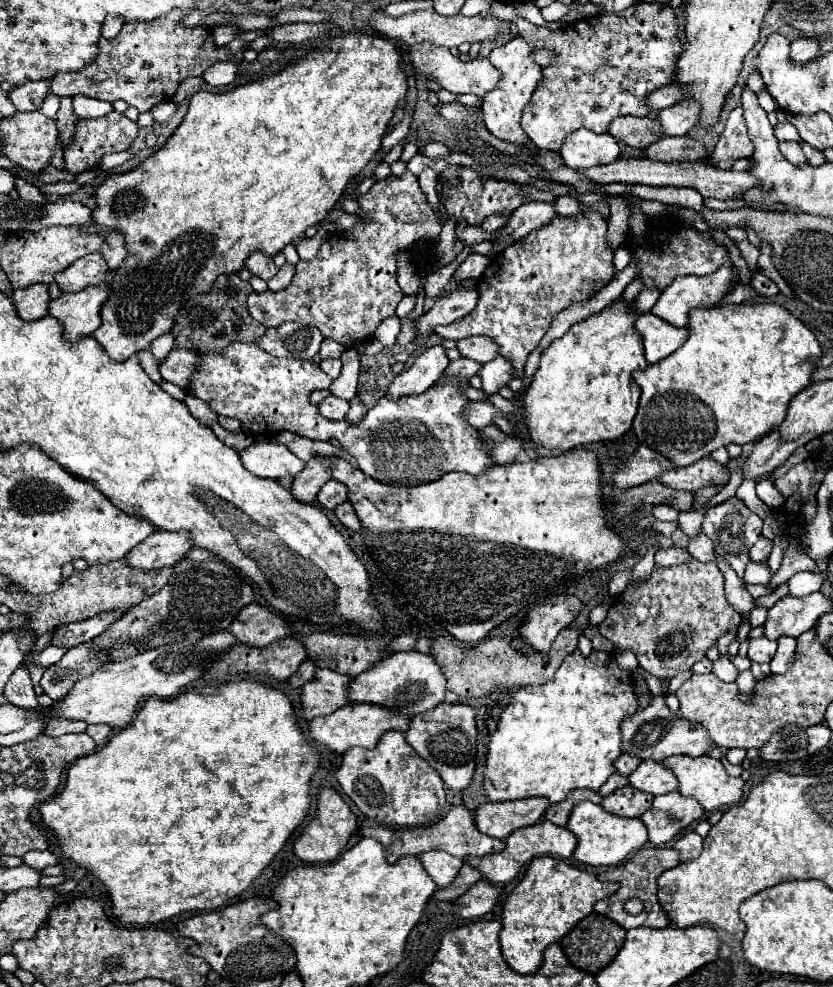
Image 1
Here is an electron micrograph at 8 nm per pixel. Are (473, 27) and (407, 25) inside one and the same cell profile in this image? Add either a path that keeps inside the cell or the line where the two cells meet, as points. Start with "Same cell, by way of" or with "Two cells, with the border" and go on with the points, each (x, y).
Same cell, by way of (449, 31)

